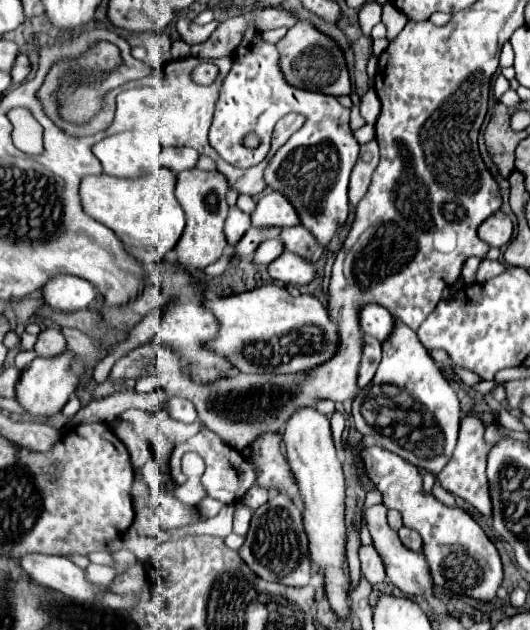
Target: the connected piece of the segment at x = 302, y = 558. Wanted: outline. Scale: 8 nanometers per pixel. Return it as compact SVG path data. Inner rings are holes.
M282 493L272 495L268 503L254 511L246 543L240 547L240 557L258 577L266 581L284 583L290 587L308 585L312 575L312 561L308 555L308 537L304 531L300 507Z

